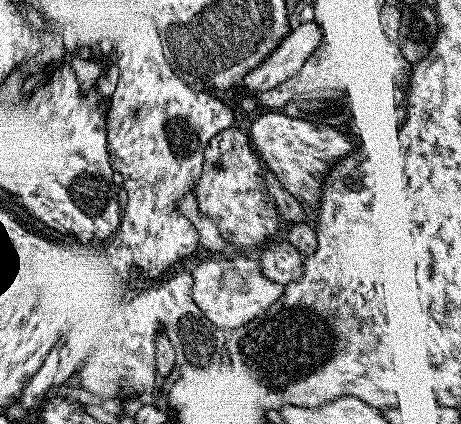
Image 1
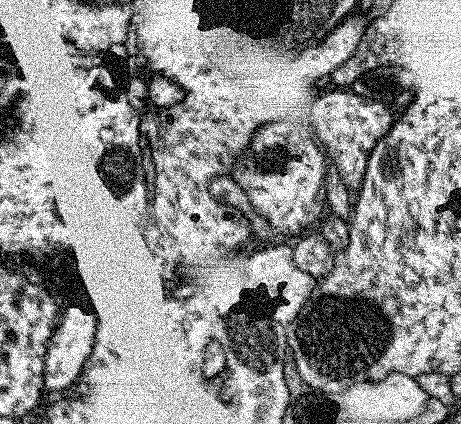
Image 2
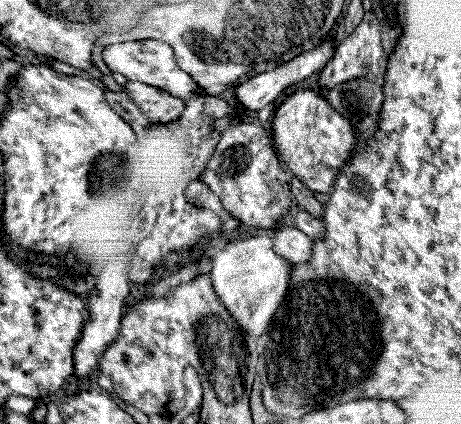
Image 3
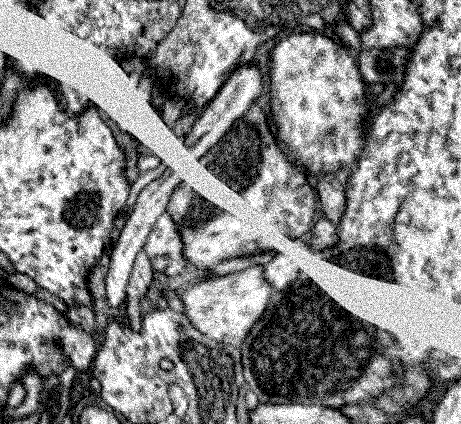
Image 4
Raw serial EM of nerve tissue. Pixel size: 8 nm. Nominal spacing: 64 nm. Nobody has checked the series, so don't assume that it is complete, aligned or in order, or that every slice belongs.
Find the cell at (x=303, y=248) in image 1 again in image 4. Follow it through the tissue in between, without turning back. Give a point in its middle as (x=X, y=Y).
(x=325, y=236)

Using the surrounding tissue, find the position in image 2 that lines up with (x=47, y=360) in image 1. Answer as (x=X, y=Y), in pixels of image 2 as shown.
(x=43, y=367)

